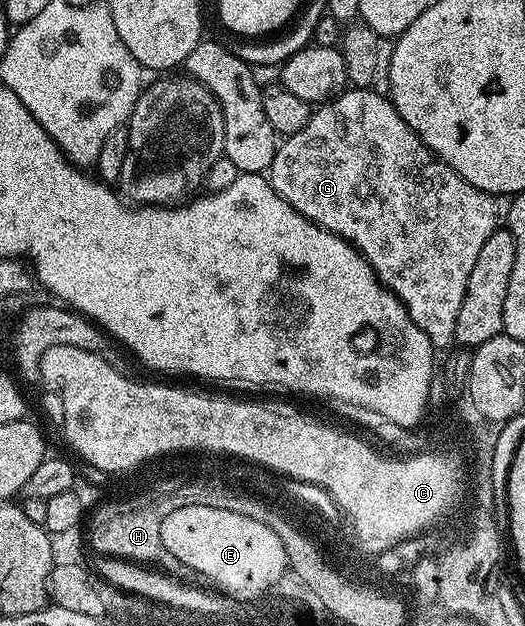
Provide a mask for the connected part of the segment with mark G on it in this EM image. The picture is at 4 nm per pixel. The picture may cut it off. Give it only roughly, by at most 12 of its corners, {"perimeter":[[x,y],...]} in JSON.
{"perimeter":[[375,88],[278,143],[273,189],[436,351],[500,225]]}

